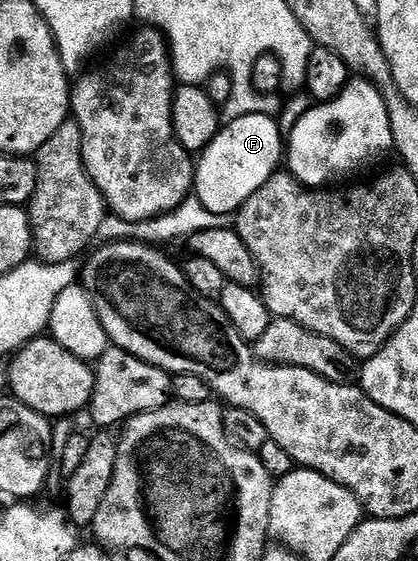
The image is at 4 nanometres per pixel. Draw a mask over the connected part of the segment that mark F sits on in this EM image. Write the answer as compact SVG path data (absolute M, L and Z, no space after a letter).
M267 114L247 115L230 125L218 128L215 139L203 150L195 165L195 196L207 211L236 214L245 200L255 195L255 191L259 191L259 187L263 187L263 183L267 183L267 179L271 179L278 172L280 165L277 164L280 161L282 164L283 161L283 129L281 133L280 128L282 126Z

